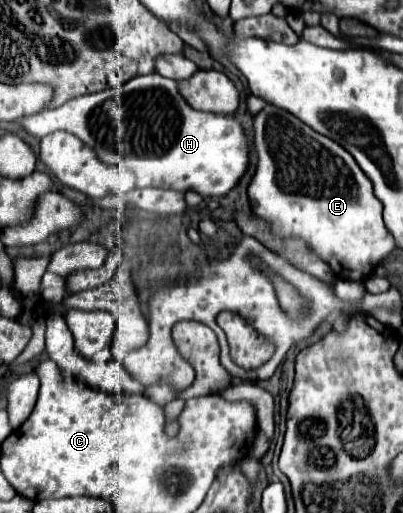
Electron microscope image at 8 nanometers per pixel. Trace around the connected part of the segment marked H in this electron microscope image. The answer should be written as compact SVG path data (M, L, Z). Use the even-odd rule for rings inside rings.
M160 74L136 76L120 88L72 98L58 108L48 108L40 114L24 118L22 126L34 136L46 136L56 130L72 132L82 142L92 146L102 162L124 164L128 170L132 170L136 174L138 188L154 186L182 192L194 190L202 196L224 196L240 184L242 176L250 166L250 144L242 124L226 114L202 112L192 108L180 94L178 82Z

